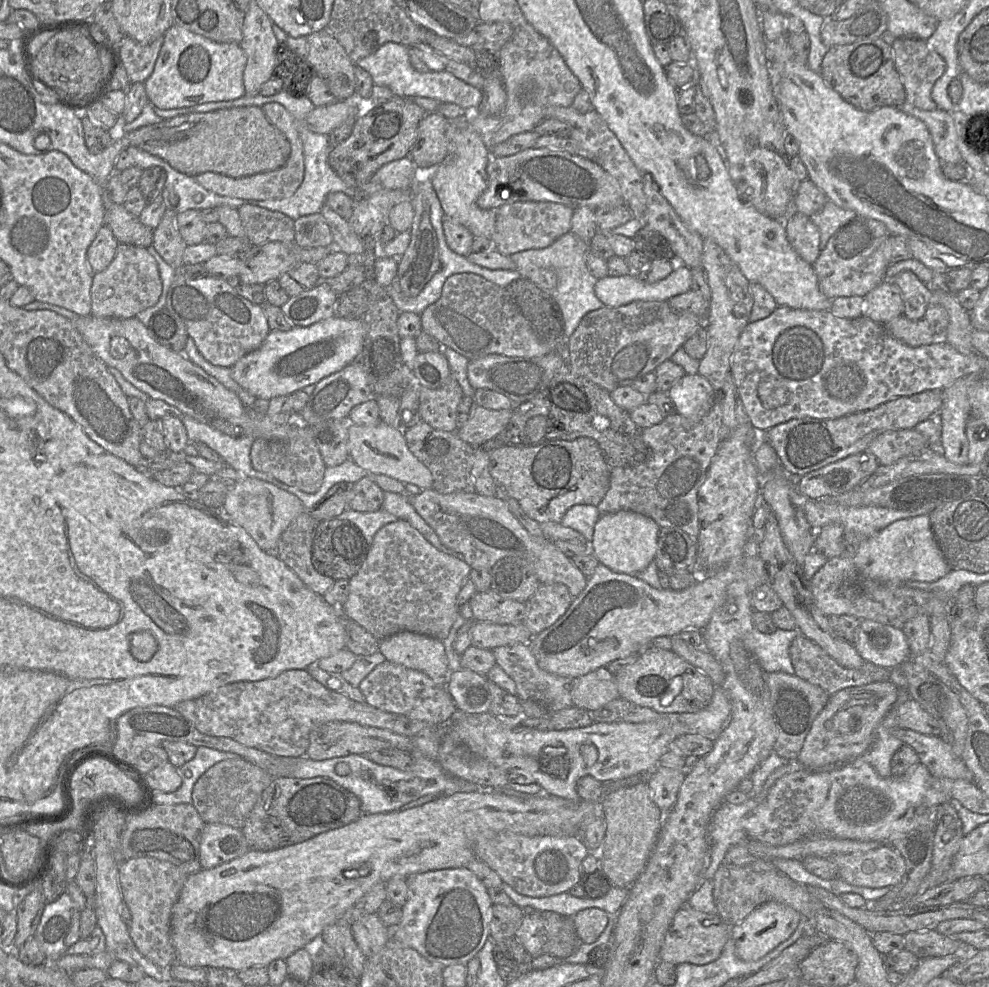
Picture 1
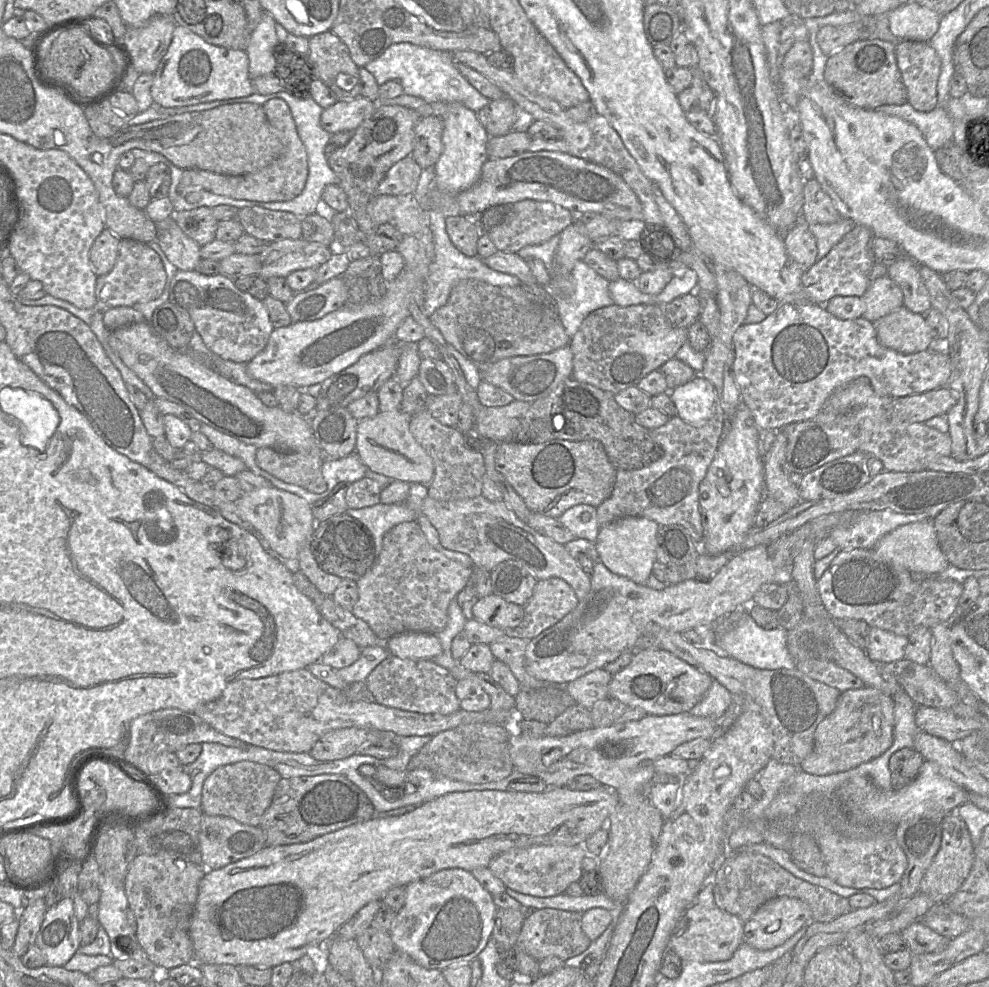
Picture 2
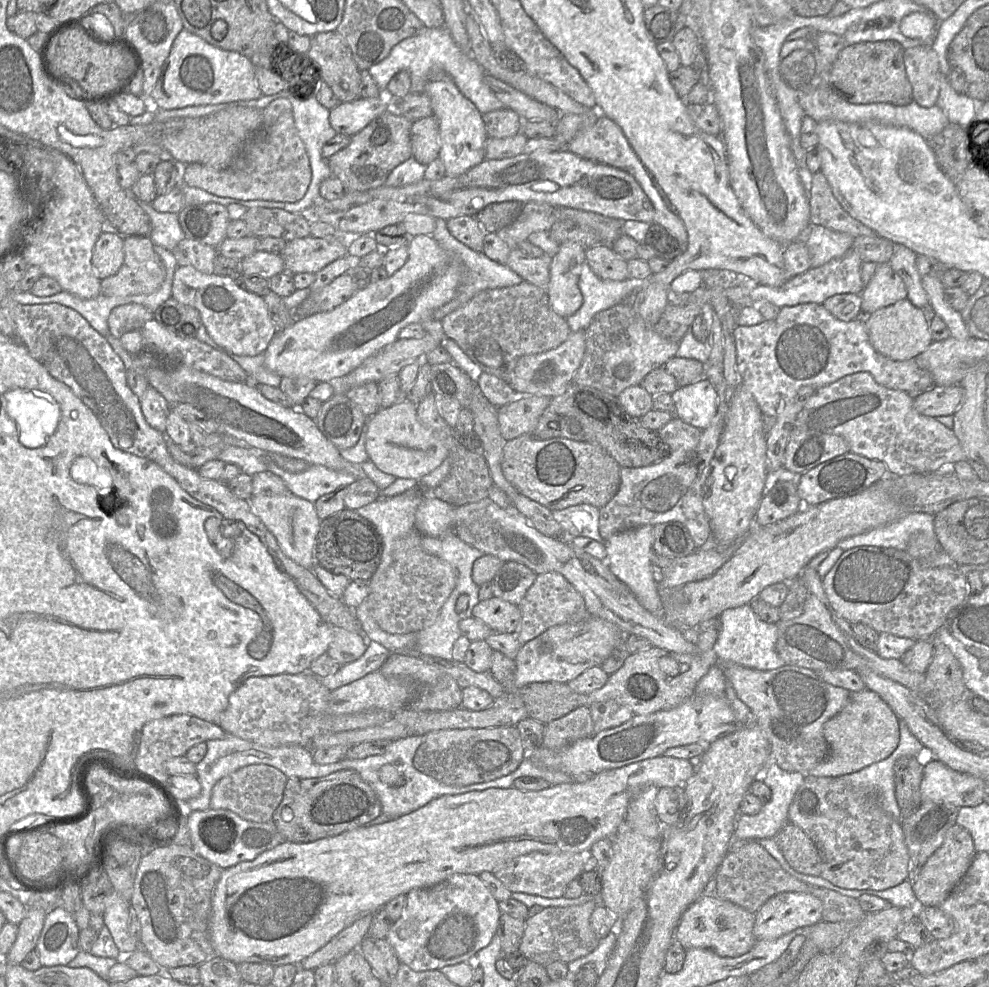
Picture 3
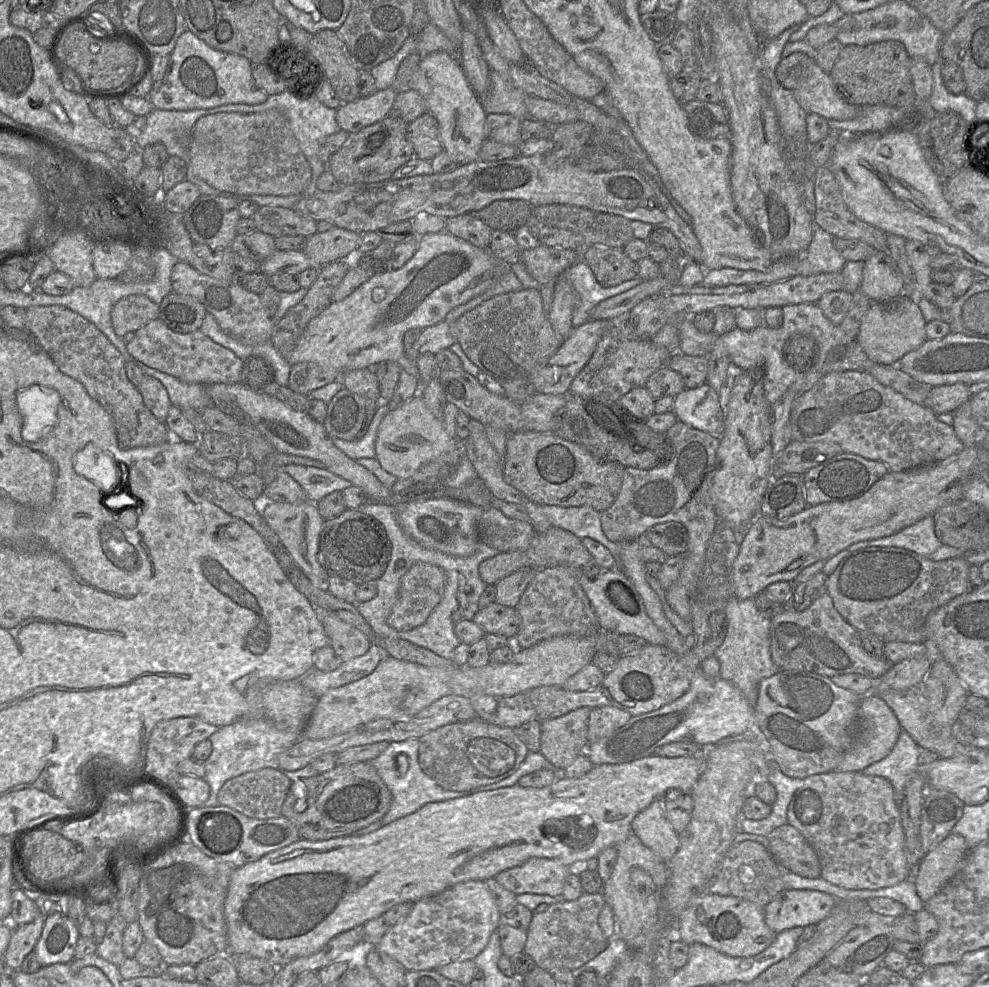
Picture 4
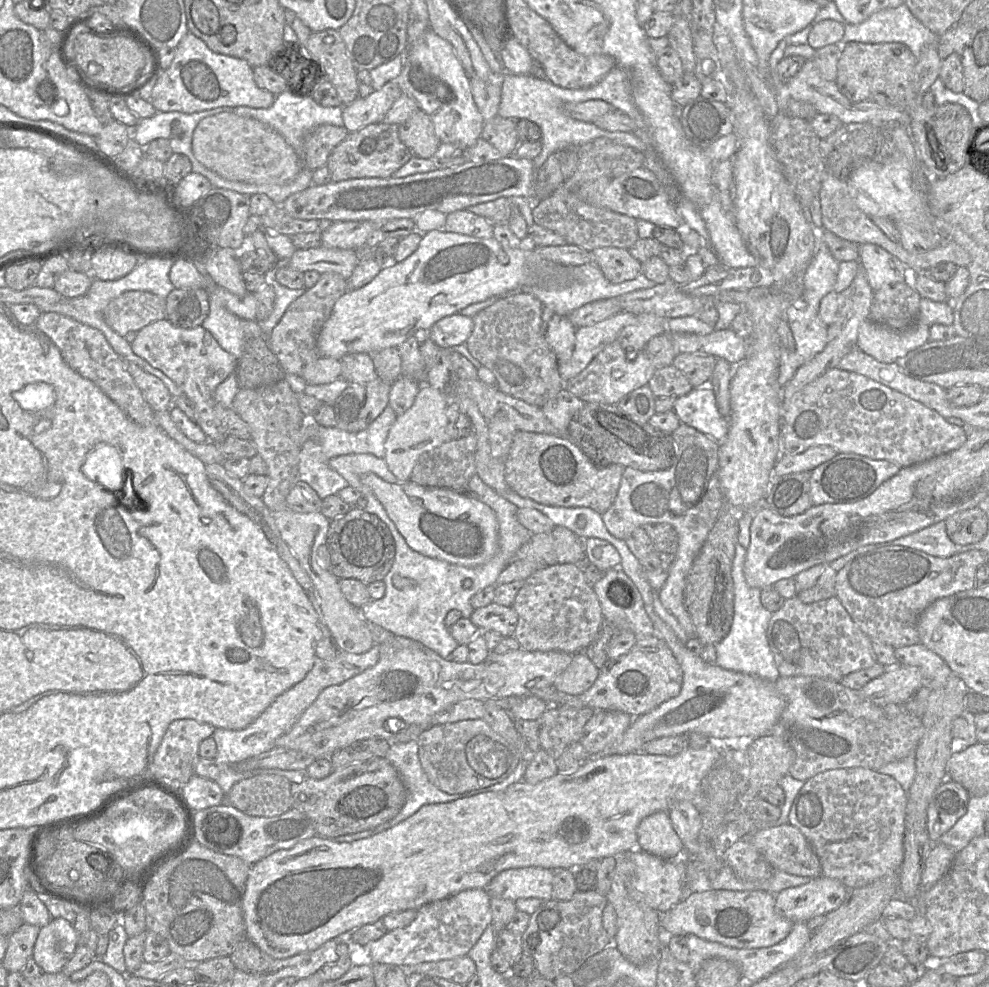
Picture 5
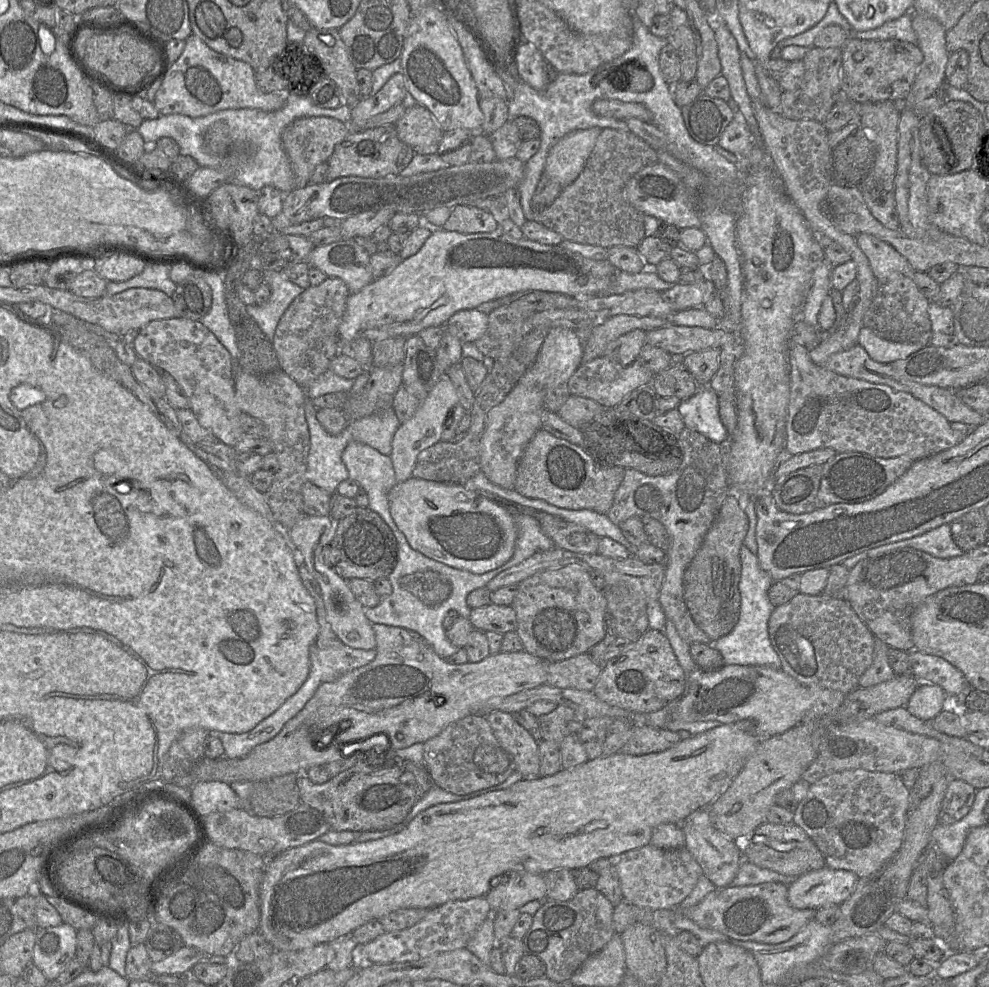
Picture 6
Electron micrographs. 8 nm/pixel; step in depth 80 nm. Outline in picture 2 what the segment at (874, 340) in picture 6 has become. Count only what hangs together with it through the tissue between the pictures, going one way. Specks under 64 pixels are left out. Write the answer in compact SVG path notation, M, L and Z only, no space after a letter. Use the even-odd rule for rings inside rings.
M904 306L873 322L878 342L902 354L913 354L931 348L934 341L925 317Z

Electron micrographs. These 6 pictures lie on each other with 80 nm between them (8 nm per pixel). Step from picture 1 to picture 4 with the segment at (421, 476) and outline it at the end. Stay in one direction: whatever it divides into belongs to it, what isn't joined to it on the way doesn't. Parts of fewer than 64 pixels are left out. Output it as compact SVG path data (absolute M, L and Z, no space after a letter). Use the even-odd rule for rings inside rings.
M415 395L400 407L390 410L382 419L375 441L376 459L388 473L398 479L410 478L424 463L438 457L457 440L449 438L442 419L436 418L426 407L422 396Z

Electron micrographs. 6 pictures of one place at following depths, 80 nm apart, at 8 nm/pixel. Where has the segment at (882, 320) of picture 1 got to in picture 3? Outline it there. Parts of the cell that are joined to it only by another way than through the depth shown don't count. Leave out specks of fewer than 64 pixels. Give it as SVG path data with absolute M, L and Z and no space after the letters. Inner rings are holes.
M881 263L859 295L863 317L906 298L907 291L903 280L890 263Z

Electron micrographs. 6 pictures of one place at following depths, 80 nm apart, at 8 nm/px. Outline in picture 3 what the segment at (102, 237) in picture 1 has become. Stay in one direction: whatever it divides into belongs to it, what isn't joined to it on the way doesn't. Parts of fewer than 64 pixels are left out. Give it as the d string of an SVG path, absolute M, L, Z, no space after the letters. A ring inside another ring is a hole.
M108 229L97 239L91 262L100 281L115 275L121 268L124 262L123 240L123 236Z

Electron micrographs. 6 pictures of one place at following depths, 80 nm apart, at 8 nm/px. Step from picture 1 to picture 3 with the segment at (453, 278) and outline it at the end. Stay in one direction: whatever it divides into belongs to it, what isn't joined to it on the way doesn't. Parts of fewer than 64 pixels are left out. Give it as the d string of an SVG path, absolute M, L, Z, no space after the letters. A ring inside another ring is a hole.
M524 281L478 292L463 306L443 317L441 325L446 336L455 341L482 372L507 383L521 356L552 350L571 333L565 318L551 308L546 292Z

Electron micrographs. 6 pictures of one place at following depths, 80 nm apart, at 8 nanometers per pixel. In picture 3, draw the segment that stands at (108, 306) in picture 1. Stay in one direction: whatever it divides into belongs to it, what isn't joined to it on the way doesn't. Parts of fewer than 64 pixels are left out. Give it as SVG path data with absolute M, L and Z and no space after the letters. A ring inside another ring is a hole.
M149 236L124 237L124 262L119 271L100 281L100 294L108 297L127 297L140 294L151 294L156 291L165 279L165 265L154 251L154 244Z

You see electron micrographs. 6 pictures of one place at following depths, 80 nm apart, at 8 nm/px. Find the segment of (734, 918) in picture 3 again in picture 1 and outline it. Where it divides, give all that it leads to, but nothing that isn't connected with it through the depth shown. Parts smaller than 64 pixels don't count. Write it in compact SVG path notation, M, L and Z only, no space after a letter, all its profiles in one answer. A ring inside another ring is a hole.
M683 906L676 912L665 935L660 950L660 961L666 961L676 966L686 962L696 965L713 962L721 955L728 939L732 938L732 926L723 920L718 913L710 914Z

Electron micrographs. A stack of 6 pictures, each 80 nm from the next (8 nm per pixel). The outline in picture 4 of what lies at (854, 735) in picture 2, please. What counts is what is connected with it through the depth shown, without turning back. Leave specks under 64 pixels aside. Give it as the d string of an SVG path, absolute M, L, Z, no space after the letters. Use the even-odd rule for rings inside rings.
M873 692L861 698L858 716L860 731L857 740L845 753L842 763L834 771L862 772L865 768L887 757L895 747L902 732L901 725L892 709Z

